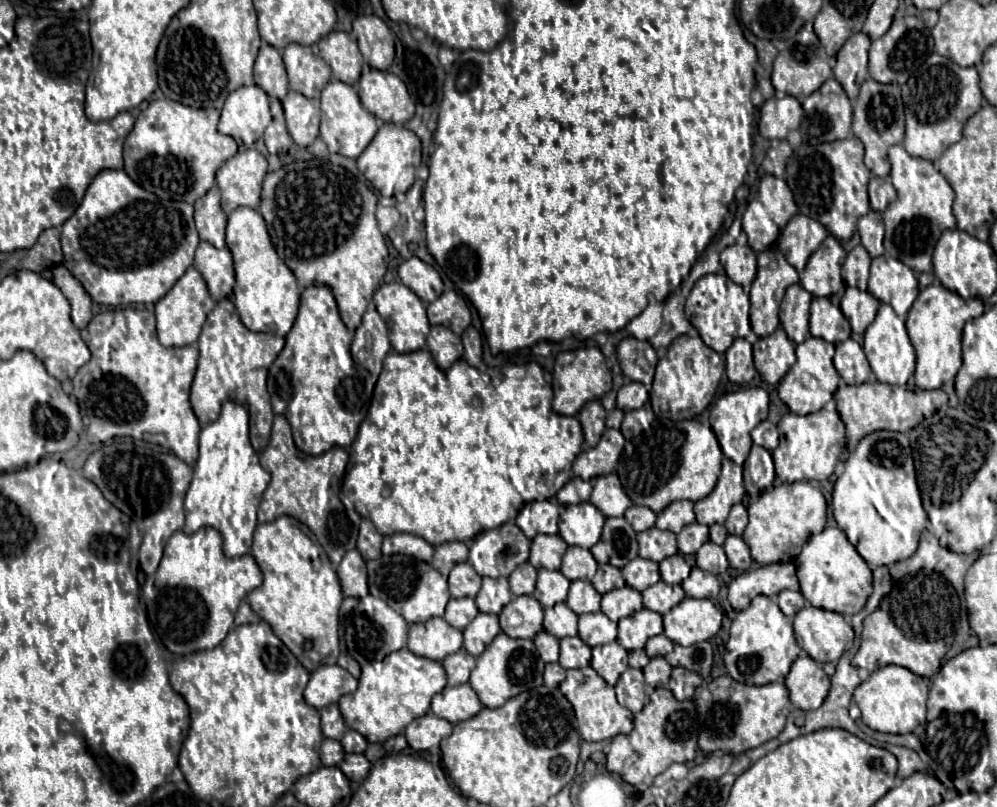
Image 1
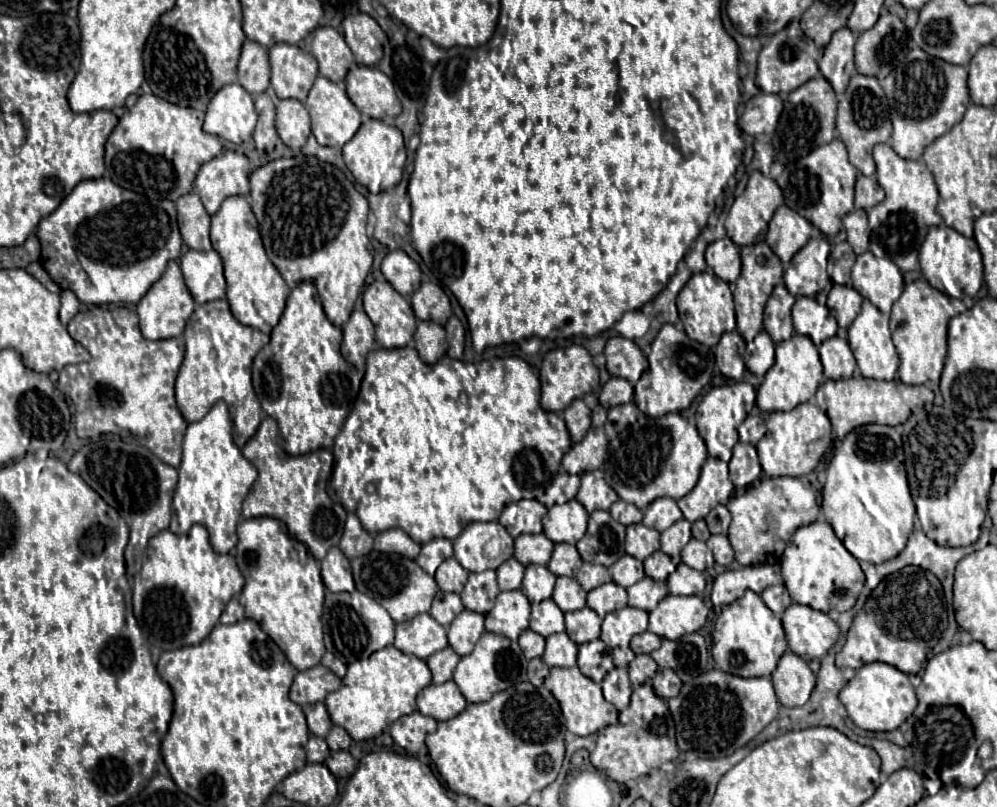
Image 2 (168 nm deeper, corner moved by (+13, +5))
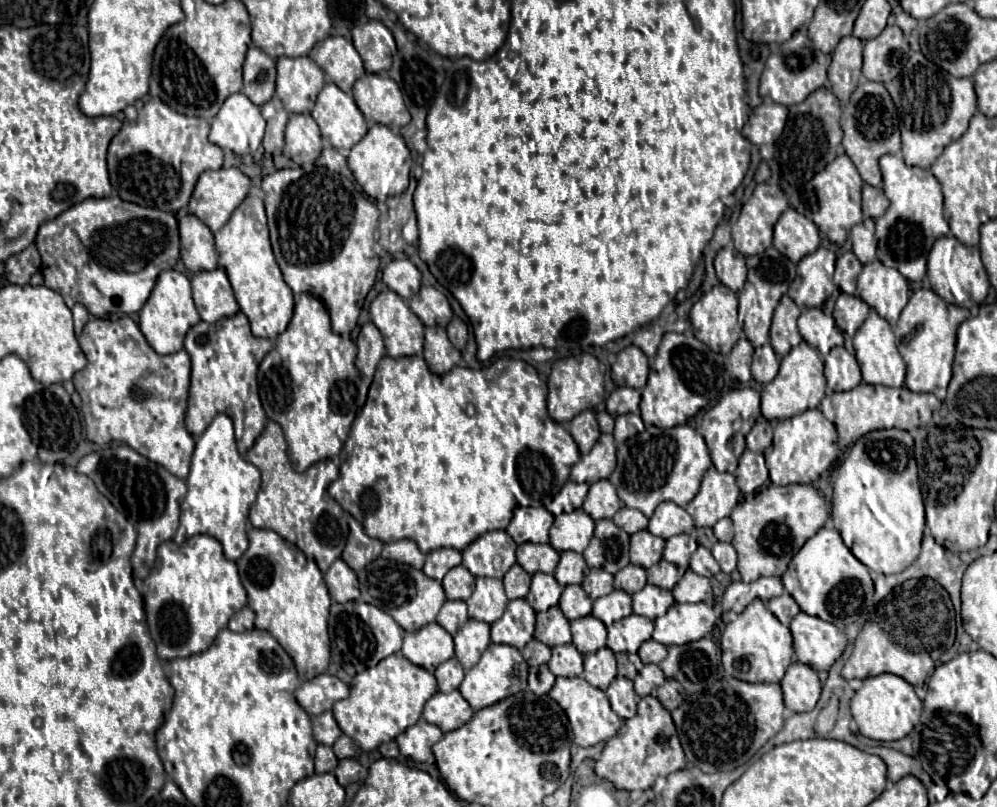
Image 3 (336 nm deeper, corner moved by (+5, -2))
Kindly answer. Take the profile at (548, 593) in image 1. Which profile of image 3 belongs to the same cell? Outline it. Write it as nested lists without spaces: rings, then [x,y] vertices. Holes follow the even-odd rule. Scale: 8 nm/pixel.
[[[535,572],[531,578],[531,590],[527,594],[527,602],[535,612],[543,612],[549,610],[551,606],[557,606],[561,592],[563,588],[557,584],[555,576]]]

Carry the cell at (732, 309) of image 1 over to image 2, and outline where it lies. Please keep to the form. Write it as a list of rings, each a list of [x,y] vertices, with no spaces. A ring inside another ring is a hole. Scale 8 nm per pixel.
[[[709,271],[695,273],[685,283],[685,287],[677,295],[677,309],[679,309],[679,319],[683,321],[683,327],[685,327],[687,335],[691,339],[707,345],[707,347],[717,345],[717,341],[721,339],[723,333],[733,331],[736,327],[736,316],[731,289],[729,289],[727,281],[717,279],[717,277],[713,279],[713,275]]]

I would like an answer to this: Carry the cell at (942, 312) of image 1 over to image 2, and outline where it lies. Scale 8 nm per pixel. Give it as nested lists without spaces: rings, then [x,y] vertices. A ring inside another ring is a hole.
[[[917,279],[905,287],[903,297],[895,301],[895,309],[891,311],[891,331],[901,359],[899,377],[903,383],[923,385],[941,377],[941,369],[947,357],[947,323],[965,309],[967,307],[961,299],[953,299],[933,289],[925,279]]]

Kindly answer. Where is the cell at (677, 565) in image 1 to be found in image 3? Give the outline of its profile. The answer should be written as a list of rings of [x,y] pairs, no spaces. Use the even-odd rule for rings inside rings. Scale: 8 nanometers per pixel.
[[[661,560],[659,564],[655,564],[647,570],[647,582],[653,586],[659,586],[659,588],[665,588],[665,590],[671,590],[679,580],[681,580],[681,576],[679,576],[677,568],[665,560]]]

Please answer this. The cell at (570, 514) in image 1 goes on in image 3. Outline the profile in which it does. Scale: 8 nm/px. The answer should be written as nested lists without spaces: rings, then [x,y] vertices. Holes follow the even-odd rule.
[[[581,508],[569,514],[559,514],[559,518],[555,516],[555,524],[549,530],[551,546],[559,552],[573,550],[581,554],[591,542],[593,530],[595,522]]]

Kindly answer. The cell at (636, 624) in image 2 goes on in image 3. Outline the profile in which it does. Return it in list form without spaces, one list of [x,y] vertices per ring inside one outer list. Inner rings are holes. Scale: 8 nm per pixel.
[[[631,614],[623,620],[617,620],[609,628],[609,638],[607,638],[607,648],[613,652],[627,652],[633,654],[639,650],[639,646],[649,640],[653,634],[653,622],[645,616]]]

